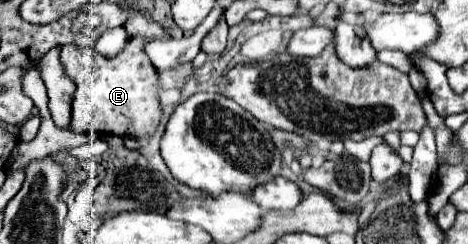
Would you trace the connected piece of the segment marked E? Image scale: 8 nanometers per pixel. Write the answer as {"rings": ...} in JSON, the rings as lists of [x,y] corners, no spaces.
{"rings":[[[132,36],[126,48],[118,56],[108,60],[98,52],[94,52],[92,60],[86,60],[86,50],[80,50],[72,44],[60,48],[62,68],[66,76],[72,78],[72,82],[76,84],[72,100],[72,120],[68,126],[70,132],[94,136],[114,134],[120,138],[138,140],[148,140],[154,136],[162,118],[162,108],[158,100],[160,80],[156,68],[144,52],[146,42],[148,38]]]}

